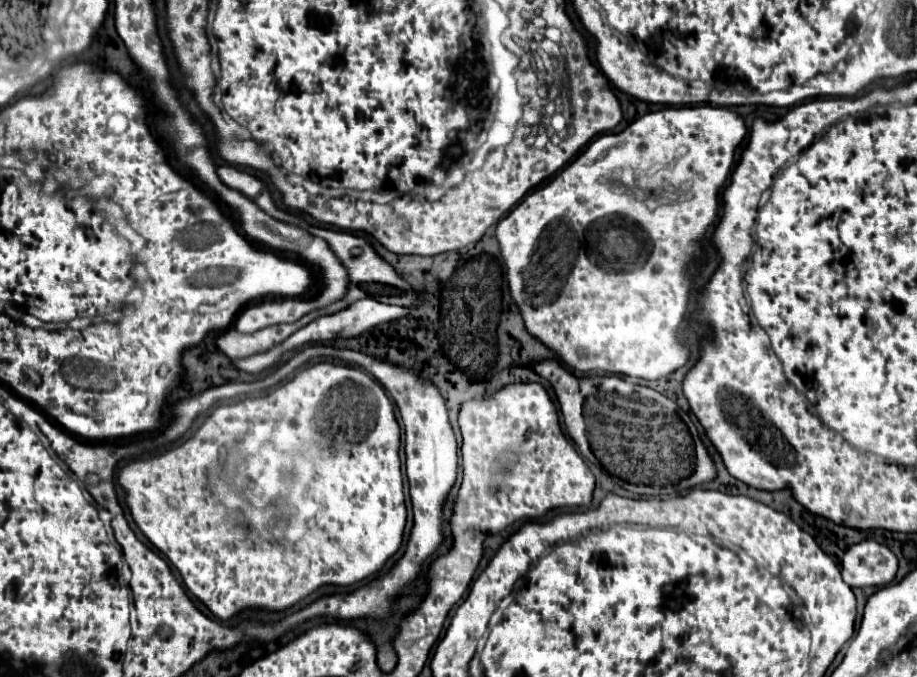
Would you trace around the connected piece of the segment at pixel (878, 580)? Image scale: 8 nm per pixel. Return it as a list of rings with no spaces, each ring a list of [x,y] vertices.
[[[860,541],[842,557],[842,579],[850,587],[884,587],[898,571],[896,555],[876,541]]]

